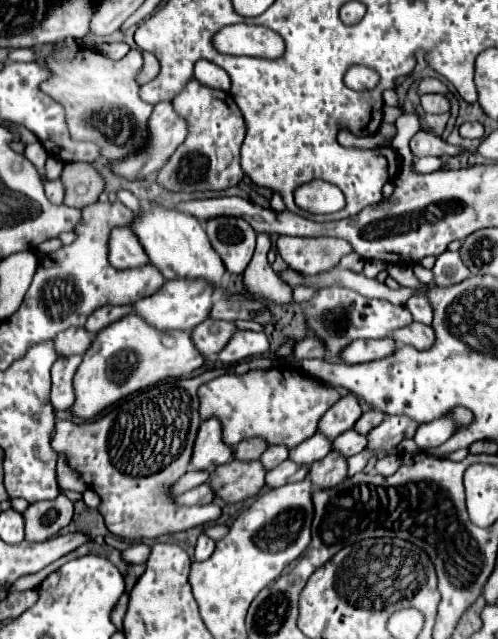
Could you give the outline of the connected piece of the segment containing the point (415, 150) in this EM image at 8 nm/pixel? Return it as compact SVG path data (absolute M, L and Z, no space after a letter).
M416 132L412 136L409 147L412 154L415 157L424 157L424 156L452 156L452 154L458 154L456 148L452 148L450 144L447 144L443 139L434 136L432 132Z

